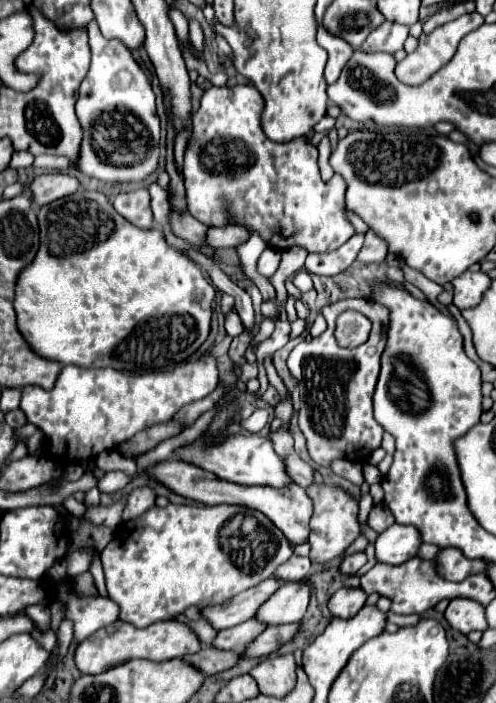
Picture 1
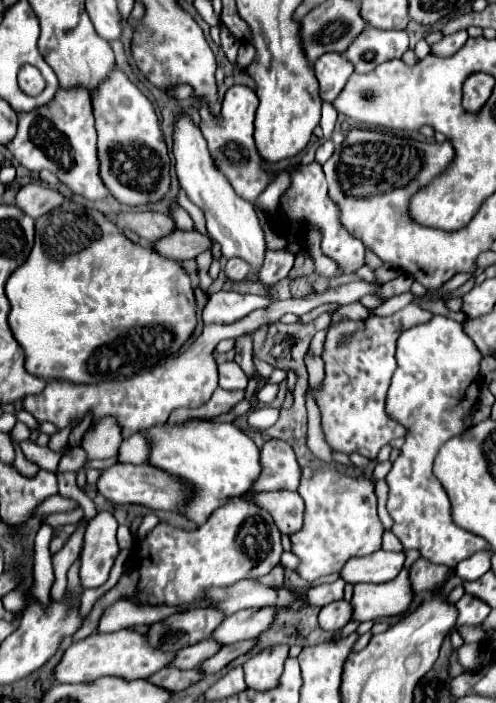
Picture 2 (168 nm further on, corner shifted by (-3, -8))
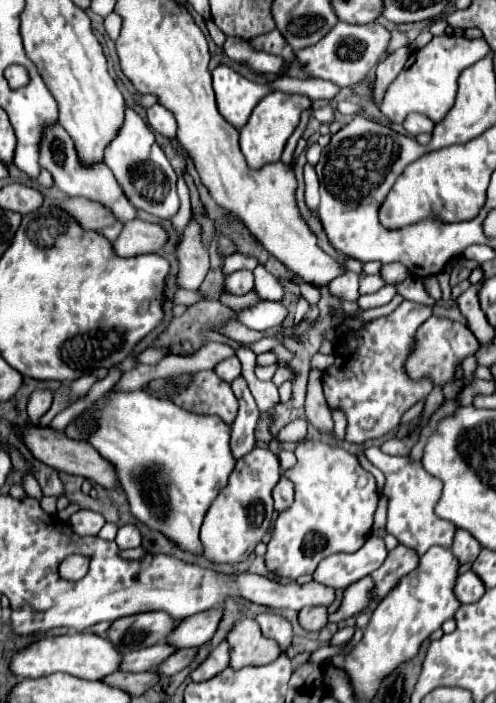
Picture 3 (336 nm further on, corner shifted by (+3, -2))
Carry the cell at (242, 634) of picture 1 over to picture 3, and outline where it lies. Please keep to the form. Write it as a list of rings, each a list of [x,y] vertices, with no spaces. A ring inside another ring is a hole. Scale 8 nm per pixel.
[[[158,643],[140,651],[132,651],[122,655],[120,667],[118,671],[130,671],[130,673],[138,673],[138,671],[152,671],[156,669],[156,665],[166,659],[170,653],[174,653],[176,649],[170,649],[166,643]]]

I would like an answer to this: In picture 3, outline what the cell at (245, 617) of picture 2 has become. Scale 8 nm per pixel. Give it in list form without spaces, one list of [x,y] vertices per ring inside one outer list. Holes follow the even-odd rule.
[[[212,607],[208,611],[190,615],[190,617],[176,623],[172,633],[166,637],[166,643],[176,647],[176,649],[200,647],[202,643],[212,639],[214,631],[216,631],[216,627],[220,623],[220,617],[222,617],[220,607]]]

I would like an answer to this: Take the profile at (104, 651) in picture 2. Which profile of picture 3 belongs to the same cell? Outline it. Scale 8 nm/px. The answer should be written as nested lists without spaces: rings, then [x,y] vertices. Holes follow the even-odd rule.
[[[82,631],[82,633],[52,637],[52,639],[42,637],[30,643],[28,647],[20,649],[18,653],[14,653],[8,667],[10,667],[10,673],[22,679],[28,679],[28,677],[38,679],[52,673],[68,673],[72,677],[80,677],[86,681],[100,681],[102,677],[118,671],[118,661],[120,661],[120,653],[114,649],[114,645],[110,645],[110,641],[106,641],[106,637],[98,637],[90,631]]]

